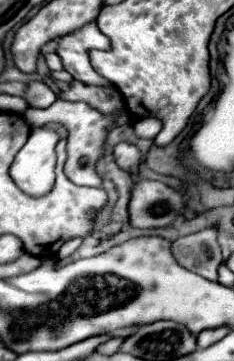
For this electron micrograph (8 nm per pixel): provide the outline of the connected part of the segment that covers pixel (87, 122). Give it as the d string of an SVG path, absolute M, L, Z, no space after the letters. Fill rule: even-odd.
M58 99L54 105L46 109L28 107L24 117L31 127L42 127L50 121L64 125L68 129L68 139L66 139L68 141L66 143L68 159L66 159L66 165L64 165L64 173L76 185L88 185L88 187L100 187L102 185L102 177L96 173L96 163L104 155L104 143L106 143L110 127L118 119L118 113L104 115L104 113L92 109L86 103L68 103L68 101Z

